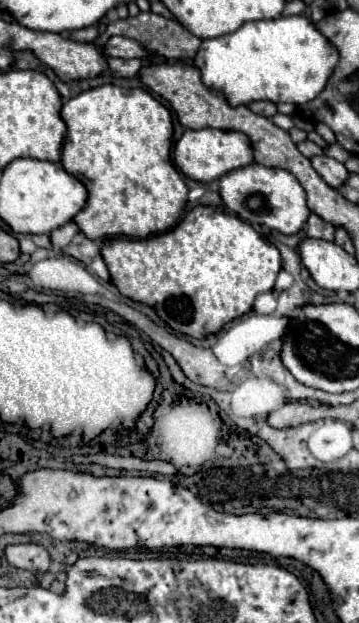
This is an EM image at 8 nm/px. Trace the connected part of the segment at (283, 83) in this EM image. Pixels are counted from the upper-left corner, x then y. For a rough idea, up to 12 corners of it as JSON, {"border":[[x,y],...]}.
{"border":[[305,16],[203,40],[229,106],[305,104],[337,64]]}

